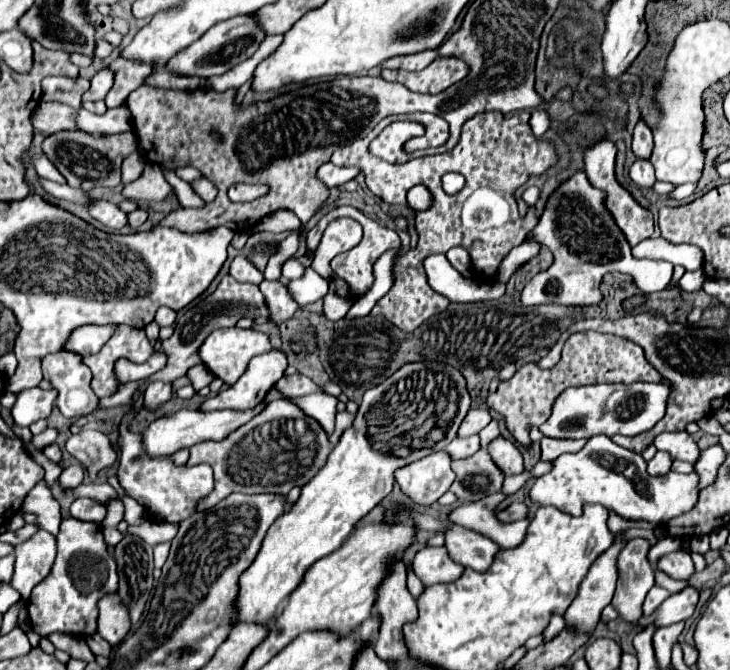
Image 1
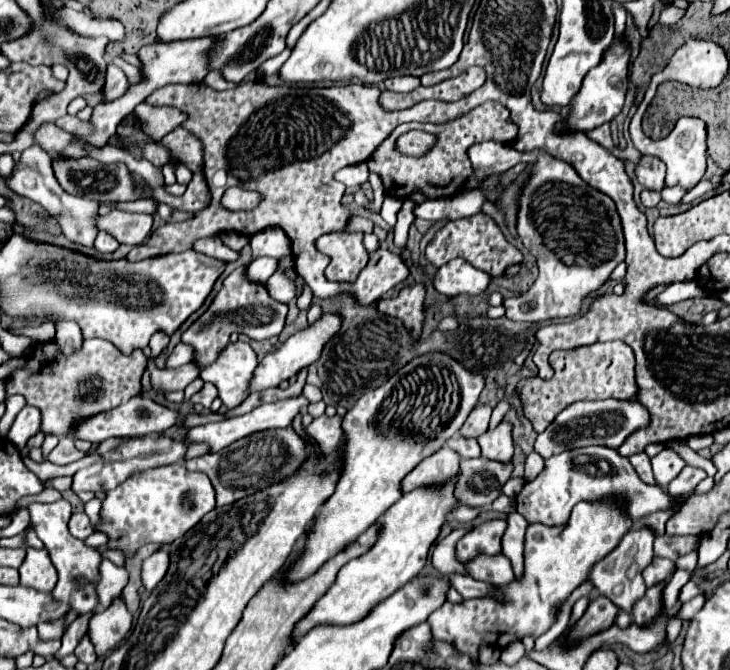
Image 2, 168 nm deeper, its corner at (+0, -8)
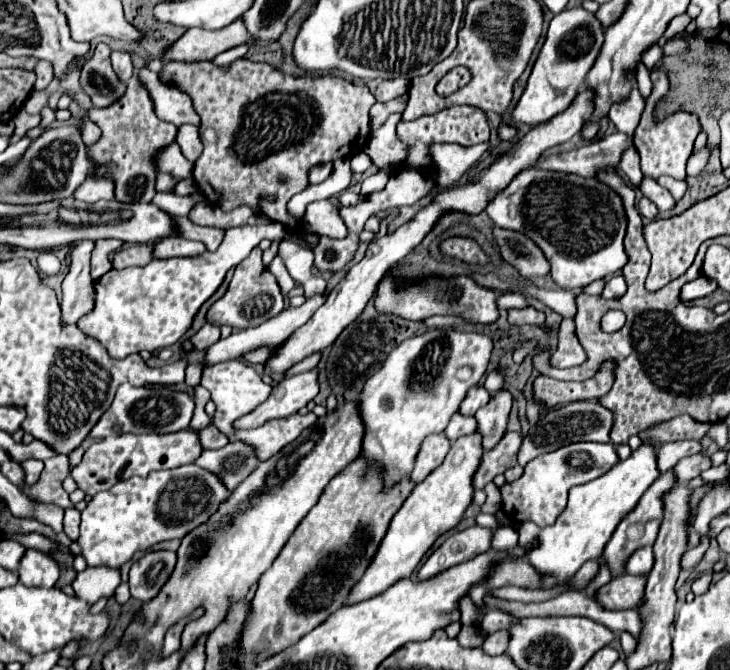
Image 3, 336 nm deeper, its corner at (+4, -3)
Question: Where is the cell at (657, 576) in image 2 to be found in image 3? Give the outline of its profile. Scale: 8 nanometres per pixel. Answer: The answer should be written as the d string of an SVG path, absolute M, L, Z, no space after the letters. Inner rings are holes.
M643 546L627 558L627 564L623 570L627 574L635 574L635 576L647 574L647 572L651 572L651 564L653 564L653 550L649 546Z

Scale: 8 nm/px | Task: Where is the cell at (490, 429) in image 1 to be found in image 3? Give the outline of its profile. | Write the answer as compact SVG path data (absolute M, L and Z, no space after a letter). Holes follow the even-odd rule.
M499 366L499 368L495 368L495 370L491 370L489 374L487 374L487 378L485 378L485 388L487 388L487 392L489 394L493 394L493 392L497 392L499 388L503 388L503 368Z

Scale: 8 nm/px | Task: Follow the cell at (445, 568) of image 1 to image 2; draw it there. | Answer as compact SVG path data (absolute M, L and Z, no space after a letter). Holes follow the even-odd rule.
M451 573L445 577L453 589L457 589L461 593L463 599L473 599L473 597L483 597L487 593L493 593L493 589L489 587L489 583L483 583L483 581L477 581L469 575L463 575L463 573Z

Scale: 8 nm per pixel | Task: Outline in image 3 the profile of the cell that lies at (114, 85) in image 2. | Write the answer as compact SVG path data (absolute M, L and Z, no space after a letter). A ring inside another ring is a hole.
M111 52L111 62L113 70L119 76L119 80L129 80L133 74L133 64L131 64L131 54L129 52Z

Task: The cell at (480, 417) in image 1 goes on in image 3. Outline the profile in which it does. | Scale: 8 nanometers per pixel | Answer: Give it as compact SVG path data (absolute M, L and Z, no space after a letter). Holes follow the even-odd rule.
M473 386L469 392L467 392L467 396L465 396L465 400L461 402L461 408L459 408L459 412L463 412L465 416L473 416L483 404L487 404L487 400L489 400L491 396L489 396L489 392L483 388L483 386Z

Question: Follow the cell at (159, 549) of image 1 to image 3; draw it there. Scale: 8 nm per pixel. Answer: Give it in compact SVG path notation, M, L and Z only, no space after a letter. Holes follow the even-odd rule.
M169 550L147 552L143 558L133 562L129 570L131 596L141 602L153 600L169 580L175 562L177 562L177 554Z

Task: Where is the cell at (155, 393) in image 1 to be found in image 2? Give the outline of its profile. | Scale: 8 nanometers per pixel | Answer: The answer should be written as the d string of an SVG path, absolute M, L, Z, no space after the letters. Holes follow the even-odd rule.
M150 359L147 371L151 373L151 385L159 395L167 395L169 391L183 391L199 375L199 369L195 369L191 363L177 369L159 369Z

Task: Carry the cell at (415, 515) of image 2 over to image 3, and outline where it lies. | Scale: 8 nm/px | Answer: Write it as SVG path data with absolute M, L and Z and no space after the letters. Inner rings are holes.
M479 432L461 436L451 444L451 450L445 462L413 488L409 498L393 516L387 536L383 538L379 552L371 562L371 568L367 568L363 580L353 588L351 596L347 598L347 604L369 600L385 592L395 582L409 578L415 572L421 558L425 556L425 552L435 544L435 540L441 534L459 526L465 510L471 506L471 500L473 500L473 474L481 464L481 456L483 456L483 446L481 446Z

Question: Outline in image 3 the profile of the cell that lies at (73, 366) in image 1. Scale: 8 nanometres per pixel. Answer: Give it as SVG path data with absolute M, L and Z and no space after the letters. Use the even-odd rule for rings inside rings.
M131 384L117 388L115 400L111 404L111 408L101 416L99 424L95 424L95 428L91 430L91 438L105 438L111 434L123 434L123 432L131 432L131 434L171 434L171 432L179 432L189 428L191 416L193 416L193 398L187 392L175 392L169 390L165 386L159 388L149 388L149 386L141 386L135 388Z

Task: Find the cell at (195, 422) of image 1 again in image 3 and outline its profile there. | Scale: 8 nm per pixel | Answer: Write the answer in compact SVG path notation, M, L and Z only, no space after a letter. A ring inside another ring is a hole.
M317 368L287 376L285 380L273 386L271 396L257 408L257 412L243 416L243 420L237 420L235 428L257 428L271 418L285 418L299 412L319 394L317 376Z

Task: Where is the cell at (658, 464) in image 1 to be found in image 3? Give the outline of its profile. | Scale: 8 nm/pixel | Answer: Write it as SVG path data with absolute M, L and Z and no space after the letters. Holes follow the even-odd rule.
M679 440L679 442L669 442L663 444L657 450L657 464L661 472L671 470L681 458L691 456L691 454L699 454L701 452L701 442L699 440Z

